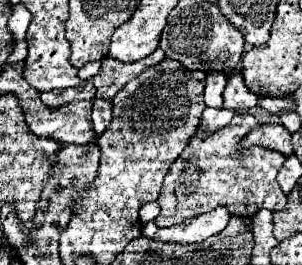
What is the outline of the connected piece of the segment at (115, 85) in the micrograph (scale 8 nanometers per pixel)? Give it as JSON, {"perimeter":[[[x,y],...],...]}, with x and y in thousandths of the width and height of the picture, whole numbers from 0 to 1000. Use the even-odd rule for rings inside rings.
{"perimeter":[[[520,181],[500,211],[460,226],[460,234],[440,234],[440,242],[421,242],[421,234],[394,234],[381,219],[348,219],[341,226],[341,249],[334,264],[308,287],[308,317],[321,332],[321,362],[334,370],[374,370],[387,340],[401,340],[434,294],[447,294],[460,272],[474,272],[487,249],[507,249],[507,242],[526,242],[533,226],[546,219],[540,189]]]}

